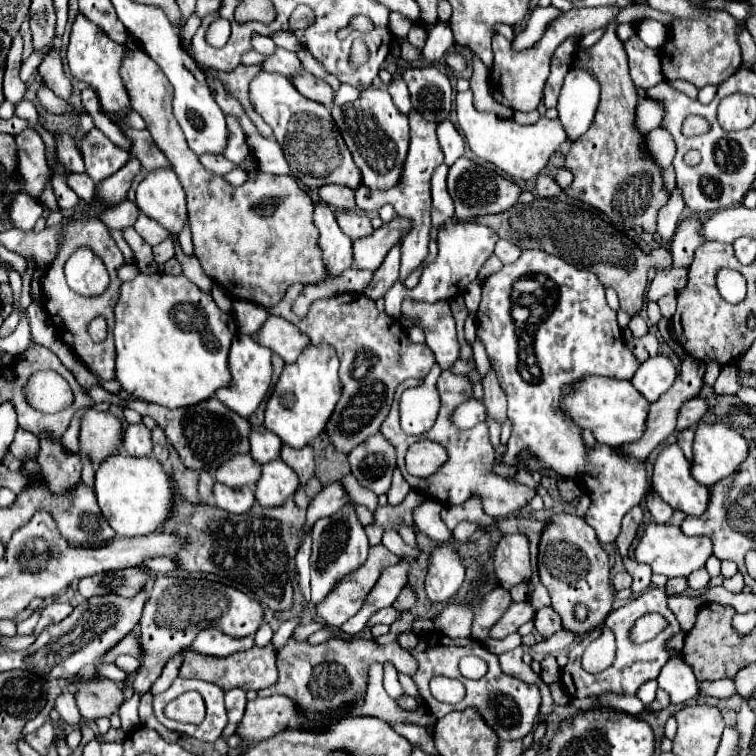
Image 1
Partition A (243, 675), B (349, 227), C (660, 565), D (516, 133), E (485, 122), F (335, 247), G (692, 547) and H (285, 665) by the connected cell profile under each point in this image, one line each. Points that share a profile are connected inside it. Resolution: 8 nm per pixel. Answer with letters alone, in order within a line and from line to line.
A
B
C G
D E
F
H

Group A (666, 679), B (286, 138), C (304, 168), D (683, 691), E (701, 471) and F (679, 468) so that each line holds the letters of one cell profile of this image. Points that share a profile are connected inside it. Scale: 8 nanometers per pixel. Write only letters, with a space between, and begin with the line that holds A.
A D
B C
E
F

